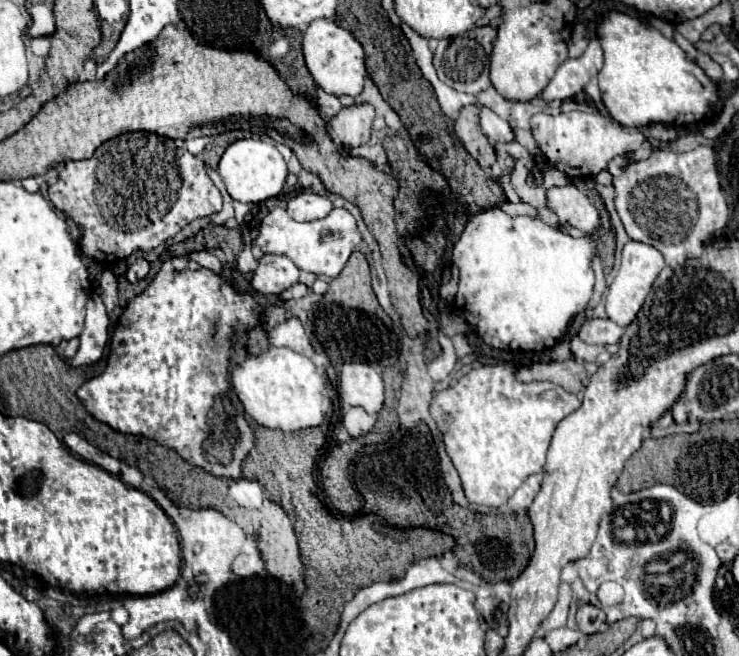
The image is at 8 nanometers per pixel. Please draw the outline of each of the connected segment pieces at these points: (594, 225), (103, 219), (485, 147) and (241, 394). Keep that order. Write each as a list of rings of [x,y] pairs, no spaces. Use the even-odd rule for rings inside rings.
[[[573,183],[551,187],[547,191],[547,207],[559,217],[561,223],[569,223],[583,233],[595,233],[599,229],[597,209]]]
[[[147,131],[123,133],[103,143],[91,159],[65,163],[57,183],[49,187],[49,199],[79,227],[81,251],[103,263],[127,259],[133,251],[153,251],[167,239],[173,239],[191,221],[219,213],[223,207],[221,193],[209,179],[205,163],[189,151],[179,149],[173,139]]]
[[[465,105],[465,109],[461,109],[459,119],[455,121],[455,135],[483,169],[489,169],[495,163],[495,151],[479,125],[479,105]]]
[[[269,347],[259,355],[247,355],[243,363],[231,369],[231,385],[247,415],[263,427],[285,433],[319,427],[325,420],[326,411],[333,410],[330,399],[323,397],[325,379],[313,361],[287,347]]]

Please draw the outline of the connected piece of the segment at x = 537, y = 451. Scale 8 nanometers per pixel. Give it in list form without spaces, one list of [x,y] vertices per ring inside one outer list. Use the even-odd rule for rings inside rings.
[[[495,365],[471,369],[453,387],[435,395],[431,415],[443,433],[447,455],[463,481],[467,499],[497,509],[529,475],[543,471],[557,423],[579,405],[573,393],[555,383],[519,383],[513,367]]]

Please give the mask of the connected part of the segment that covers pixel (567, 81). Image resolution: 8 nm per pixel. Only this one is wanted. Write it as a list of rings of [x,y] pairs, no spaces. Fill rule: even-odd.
[[[591,39],[585,53],[579,59],[567,59],[557,67],[555,77],[543,89],[541,97],[545,101],[553,101],[553,99],[563,101],[575,97],[587,87],[589,79],[599,73],[597,63],[603,65],[603,53],[601,53],[601,45],[595,43],[595,39]]]

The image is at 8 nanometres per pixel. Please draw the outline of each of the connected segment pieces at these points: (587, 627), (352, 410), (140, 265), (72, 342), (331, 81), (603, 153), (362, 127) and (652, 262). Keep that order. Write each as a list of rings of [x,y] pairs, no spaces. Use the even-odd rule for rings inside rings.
[[[591,603],[581,605],[579,611],[577,611],[577,625],[587,635],[603,631],[605,629],[605,613],[603,613],[603,609],[599,609],[599,607],[591,605]]]
[[[349,407],[345,411],[343,419],[345,419],[345,429],[351,437],[361,437],[361,435],[373,431],[373,427],[375,427],[375,417],[365,413],[365,409],[361,409],[361,407]]]
[[[137,259],[129,269],[127,269],[127,281],[129,283],[137,283],[141,279],[145,279],[149,273],[149,263],[145,259]]]
[[[75,337],[75,339],[69,339],[69,341],[63,341],[63,343],[59,343],[57,347],[57,353],[63,357],[63,359],[73,359],[73,355],[77,353],[77,349],[79,349],[79,337]]]
[[[315,19],[303,37],[303,55],[307,69],[315,83],[329,95],[351,95],[357,97],[363,91],[363,83],[367,79],[365,69],[365,51],[359,41],[343,27],[339,27],[331,19]]]
[[[569,111],[569,113],[537,113],[531,117],[531,133],[533,139],[539,143],[539,149],[547,157],[547,161],[565,173],[567,177],[595,177],[599,171],[607,167],[607,163],[615,155],[633,153],[645,141],[641,129],[625,127],[611,117]]]
[[[369,103],[343,107],[331,119],[331,137],[341,147],[359,147],[369,141],[375,109]]]
[[[629,241],[625,247],[623,247],[623,259],[621,259],[621,269],[615,277],[615,281],[611,283],[609,287],[609,293],[607,293],[607,317],[611,321],[615,321],[617,325],[621,327],[627,327],[637,311],[641,309],[655,277],[661,273],[661,269],[665,267],[665,261],[663,261],[663,255],[653,249],[653,245],[645,245],[645,243],[637,243],[637,241]]]

